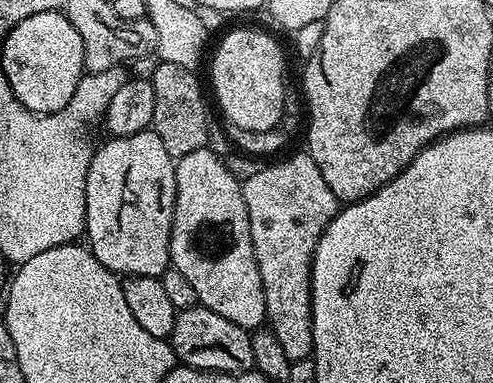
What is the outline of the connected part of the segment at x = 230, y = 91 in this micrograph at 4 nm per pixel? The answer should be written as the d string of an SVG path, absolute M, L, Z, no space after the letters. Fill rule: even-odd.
M232 31L216 47L216 56L212 59L212 87L216 90L216 103L220 106L220 111L225 115L228 123L241 126L248 130L269 130L281 122L279 120L284 115L284 55L280 52L280 47L264 31Z

